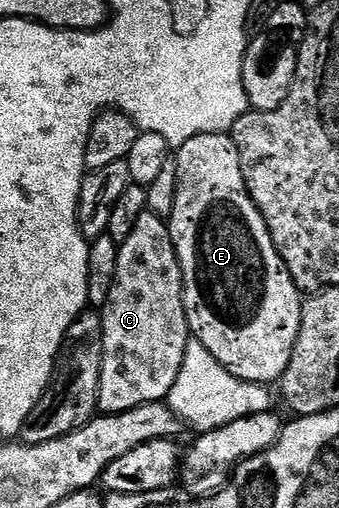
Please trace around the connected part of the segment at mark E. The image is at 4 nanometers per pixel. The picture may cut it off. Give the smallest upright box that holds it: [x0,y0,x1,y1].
[168,133,303,387]

